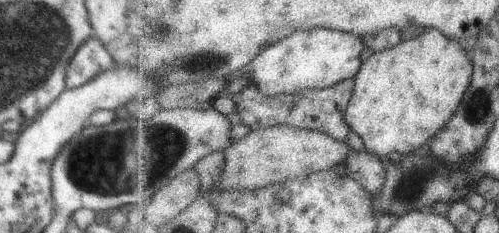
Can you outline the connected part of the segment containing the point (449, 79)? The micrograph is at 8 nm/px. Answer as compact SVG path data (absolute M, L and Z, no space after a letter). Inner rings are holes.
M441 30L377 52L356 76L347 120L363 139L369 154L391 158L394 152L411 154L430 143L455 118L467 91L474 84L476 66L472 53Z

